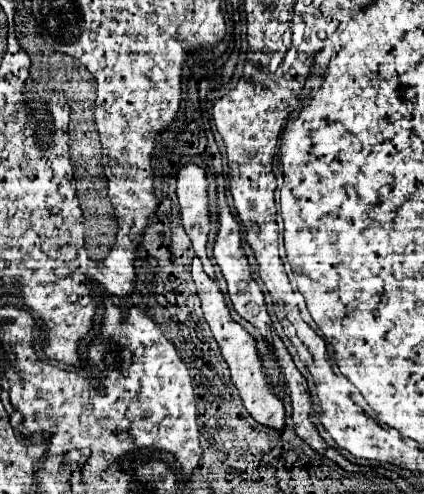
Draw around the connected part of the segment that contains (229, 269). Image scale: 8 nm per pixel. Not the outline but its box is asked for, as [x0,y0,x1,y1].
[214,202,262,316]

